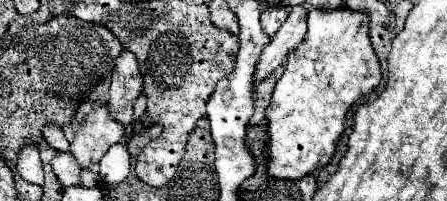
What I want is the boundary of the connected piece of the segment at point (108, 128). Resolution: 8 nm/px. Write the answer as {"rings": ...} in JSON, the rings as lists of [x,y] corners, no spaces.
{"rings":[[[104,98],[94,100],[94,108],[86,114],[86,120],[76,130],[74,140],[70,142],[70,152],[76,156],[82,168],[88,168],[106,154],[106,150],[124,136],[124,126],[108,112]]]}

